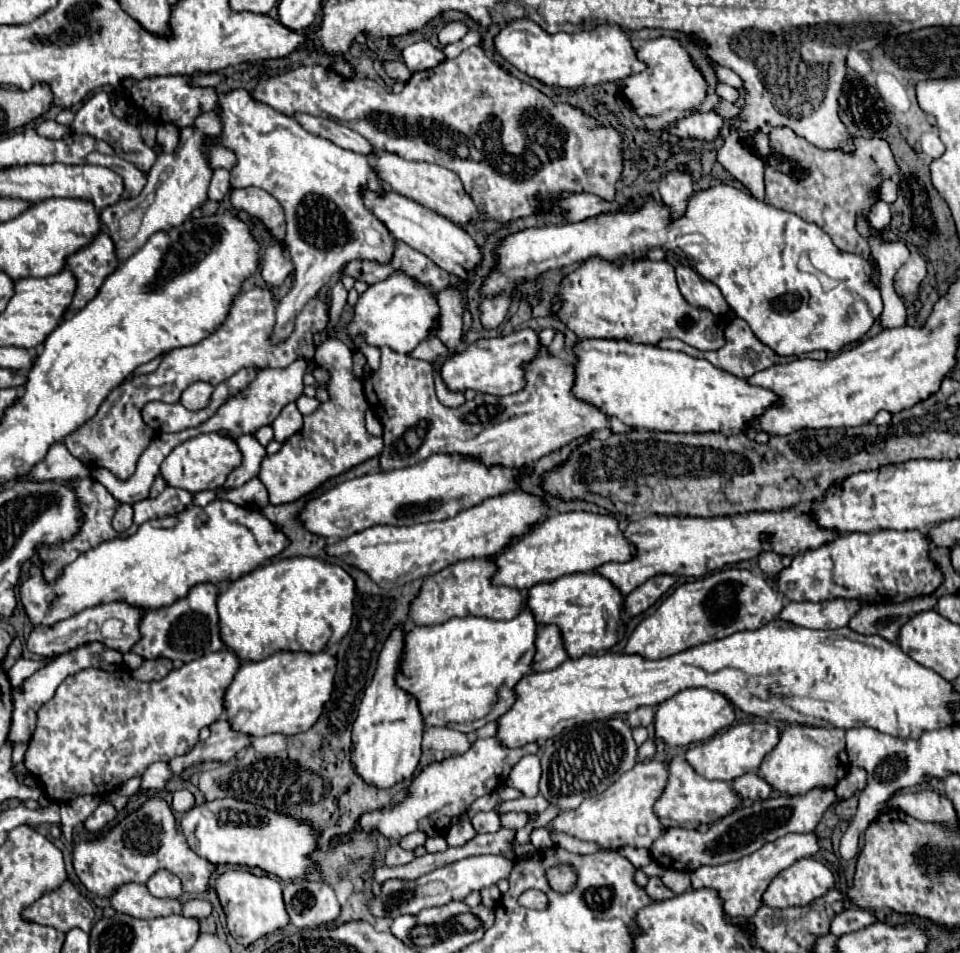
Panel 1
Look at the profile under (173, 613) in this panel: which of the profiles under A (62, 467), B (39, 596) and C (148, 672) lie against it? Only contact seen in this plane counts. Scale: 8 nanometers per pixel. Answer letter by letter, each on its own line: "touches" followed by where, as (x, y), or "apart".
A: apart
B: touches (180, 598)
C: touches (159, 658)

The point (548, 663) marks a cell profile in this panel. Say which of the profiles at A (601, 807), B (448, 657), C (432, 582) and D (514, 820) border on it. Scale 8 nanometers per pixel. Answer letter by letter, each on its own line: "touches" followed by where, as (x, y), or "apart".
A: apart
B: touches (534, 648)
C: apart
D: apart

